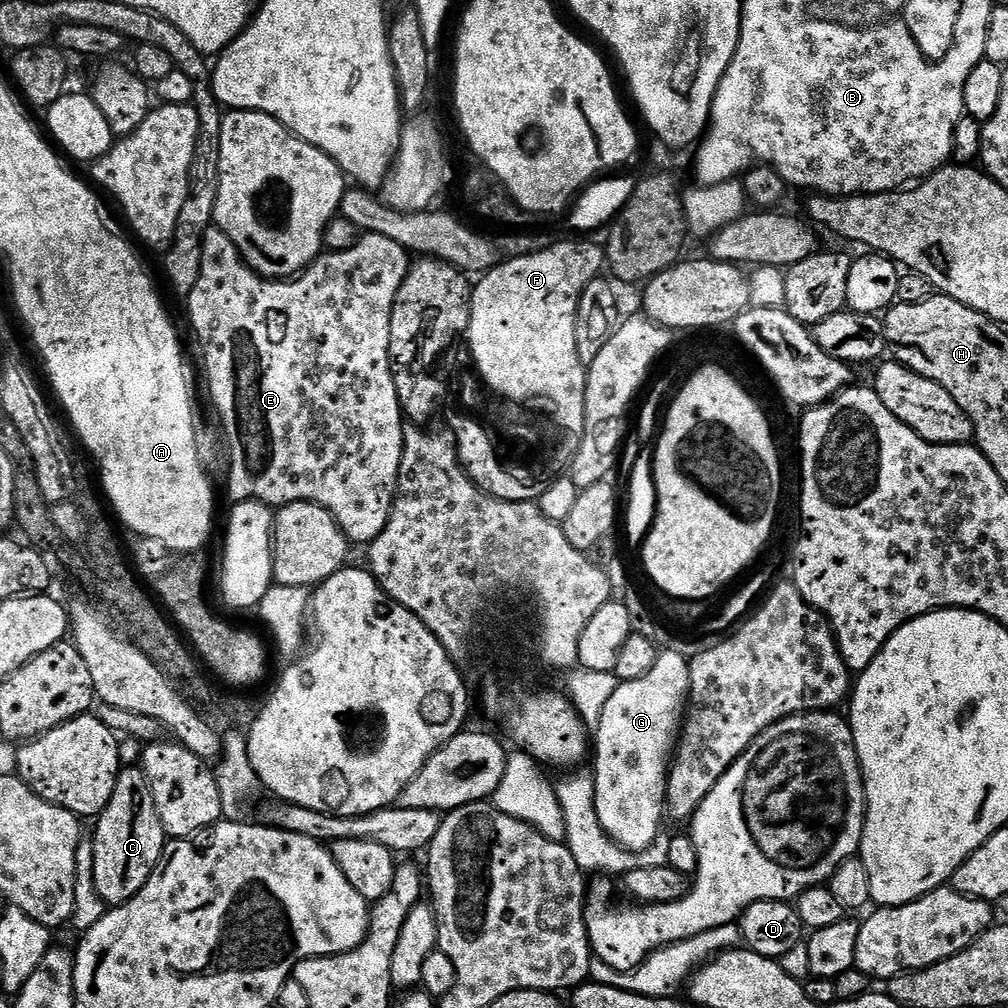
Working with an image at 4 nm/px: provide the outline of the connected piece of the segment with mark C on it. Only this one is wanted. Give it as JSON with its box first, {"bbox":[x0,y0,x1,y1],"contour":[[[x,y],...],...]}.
{"bbox":[90,767,166,905],"contour":[[[121,767],[118,782],[114,786],[114,794],[110,794],[110,802],[100,812],[95,824],[96,833],[91,833],[90,836],[94,850],[94,886],[104,899],[105,905],[124,904],[130,898],[134,898],[134,894],[138,894],[138,890],[142,890],[142,886],[146,886],[150,874],[162,858],[166,843],[162,818],[158,814],[158,806],[154,802],[154,794],[150,790],[150,782],[143,767]]]}

